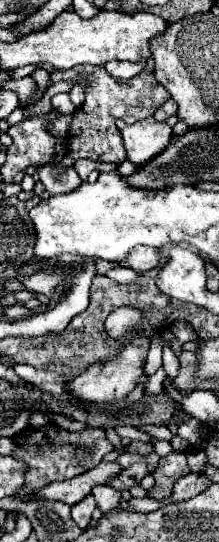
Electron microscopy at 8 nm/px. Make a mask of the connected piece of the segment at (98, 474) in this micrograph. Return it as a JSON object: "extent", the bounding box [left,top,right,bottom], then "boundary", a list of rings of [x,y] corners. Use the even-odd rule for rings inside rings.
{"extent":[24,463,122,505],"boundary":[[[102,463],[100,467],[94,467],[92,471],[86,471],[84,475],[76,475],[68,481],[50,483],[48,487],[28,495],[24,501],[50,499],[50,501],[62,501],[66,505],[76,505],[92,491],[94,485],[106,485],[106,479],[112,475],[118,475],[118,471],[122,471],[118,463]]]}

